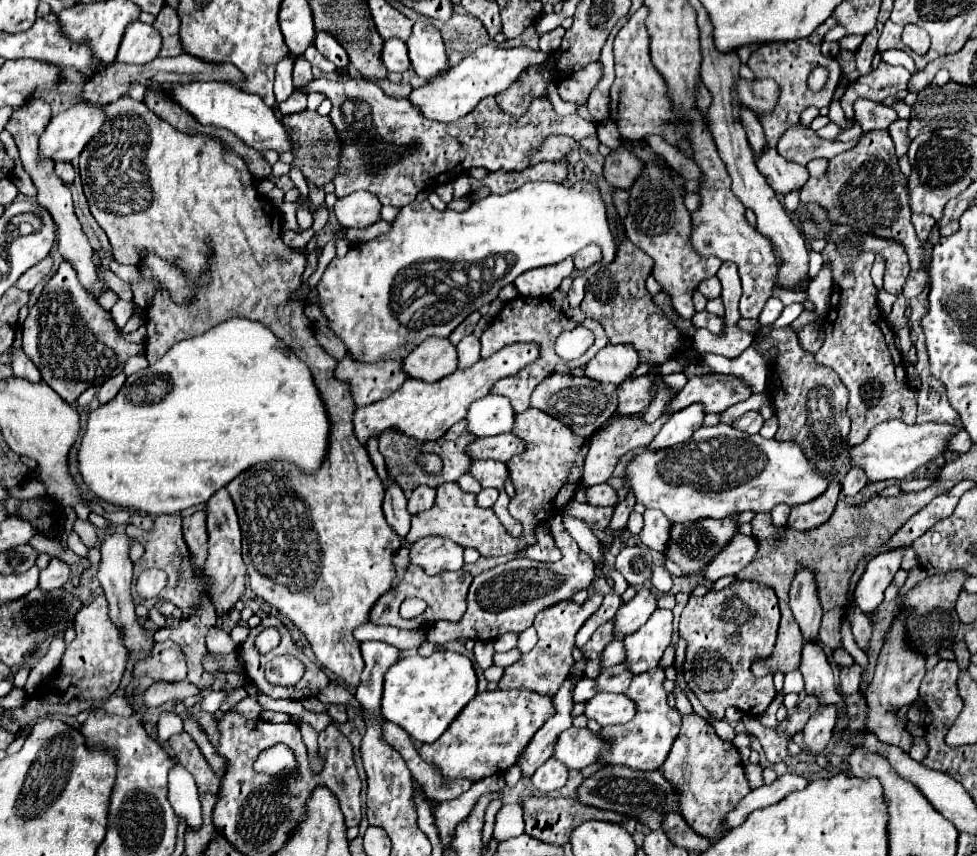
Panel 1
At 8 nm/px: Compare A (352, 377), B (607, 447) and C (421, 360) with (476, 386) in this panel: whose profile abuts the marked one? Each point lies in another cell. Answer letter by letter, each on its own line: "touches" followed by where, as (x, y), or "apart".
A: touches (385, 397)
B: apart
C: touches (432, 381)

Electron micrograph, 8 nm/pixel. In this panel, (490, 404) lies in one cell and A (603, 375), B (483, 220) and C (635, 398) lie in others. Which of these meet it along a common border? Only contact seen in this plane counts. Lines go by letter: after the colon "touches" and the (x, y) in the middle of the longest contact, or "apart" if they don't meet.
A: apart
B: apart
C: apart

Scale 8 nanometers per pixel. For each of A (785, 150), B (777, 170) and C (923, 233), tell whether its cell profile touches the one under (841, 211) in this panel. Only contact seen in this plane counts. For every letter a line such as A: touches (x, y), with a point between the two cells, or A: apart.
A: touches (847, 149)
B: touches (804, 183)
C: touches (914, 228)

